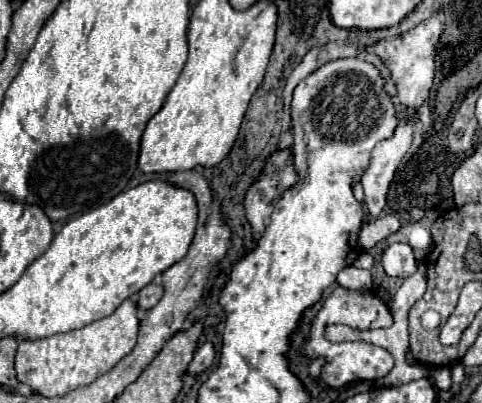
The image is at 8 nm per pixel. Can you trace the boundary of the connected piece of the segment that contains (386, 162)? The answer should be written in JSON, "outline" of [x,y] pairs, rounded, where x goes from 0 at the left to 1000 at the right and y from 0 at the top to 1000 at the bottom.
{"outline":[[[832,305],[824,310],[811,345],[786,350],[778,360],[770,380],[770,400],[749,439],[766,529],[790,529],[790,519],[799,514],[799,484],[807,474],[807,454],[815,449],[820,419],[849,375],[853,355],[857,355],[857,315]]]}

